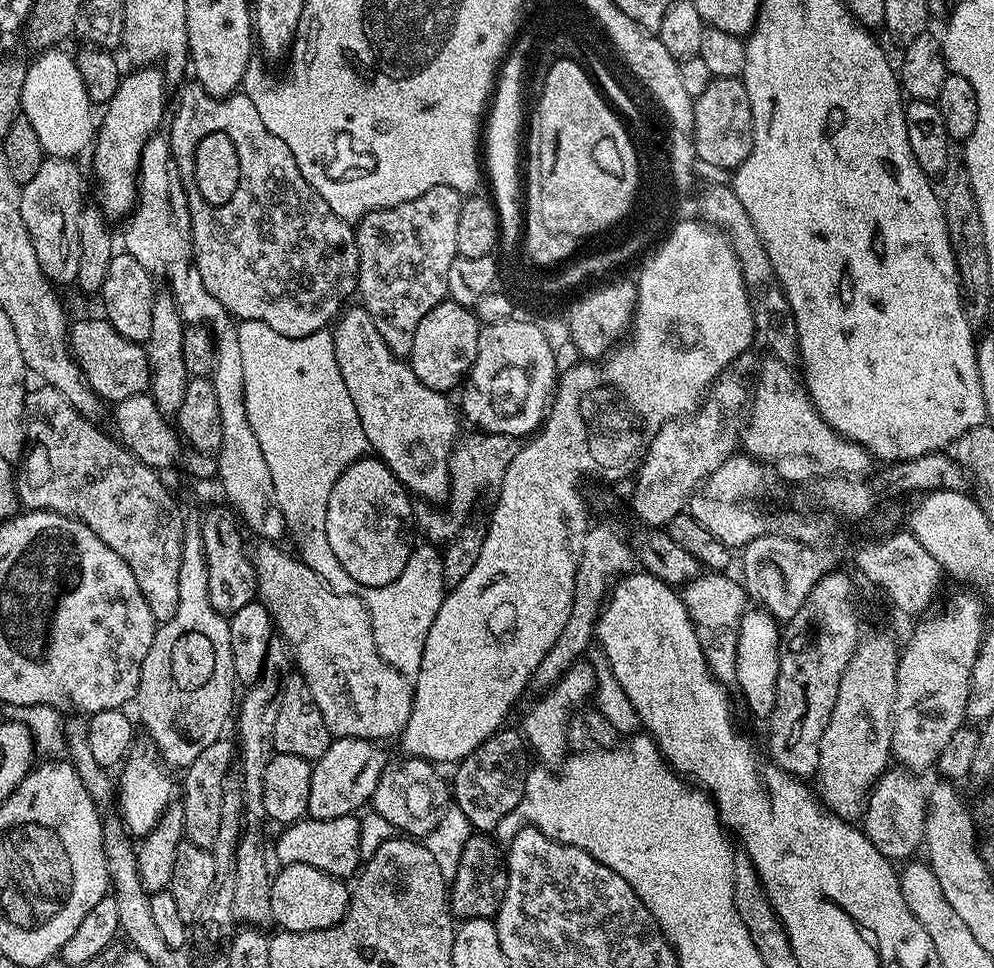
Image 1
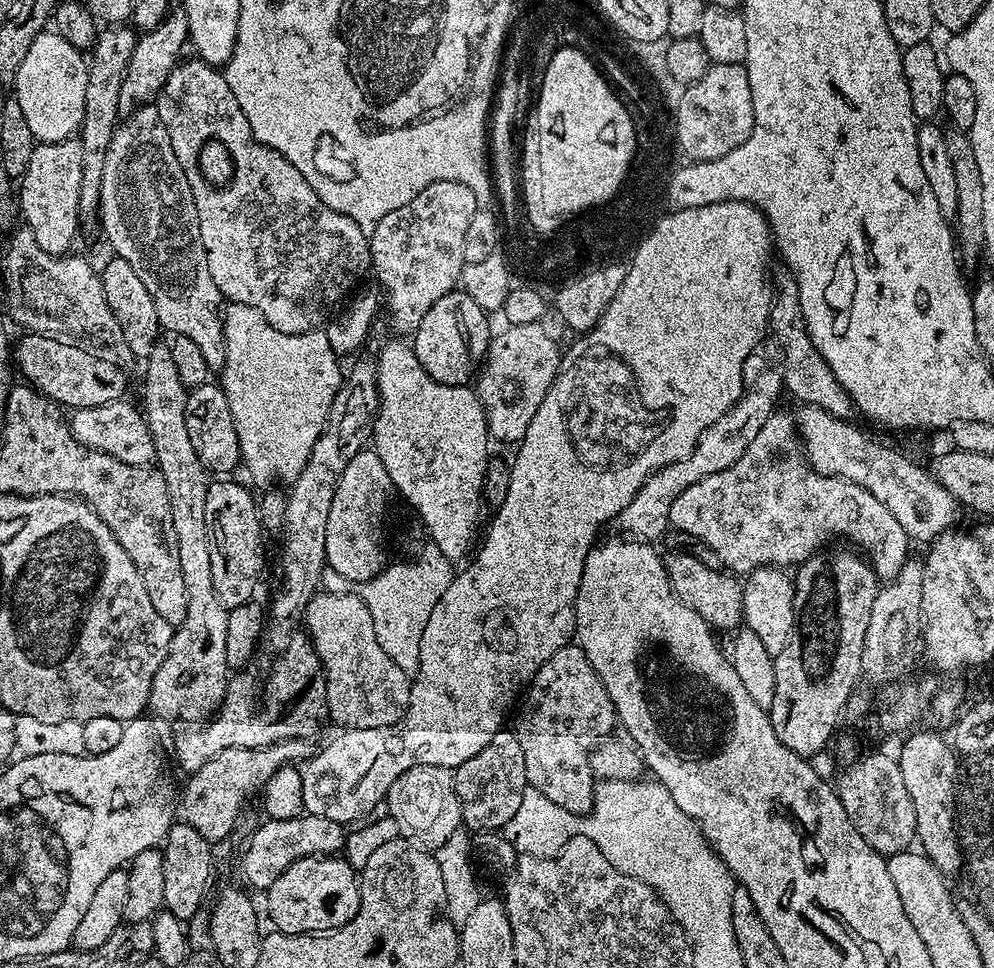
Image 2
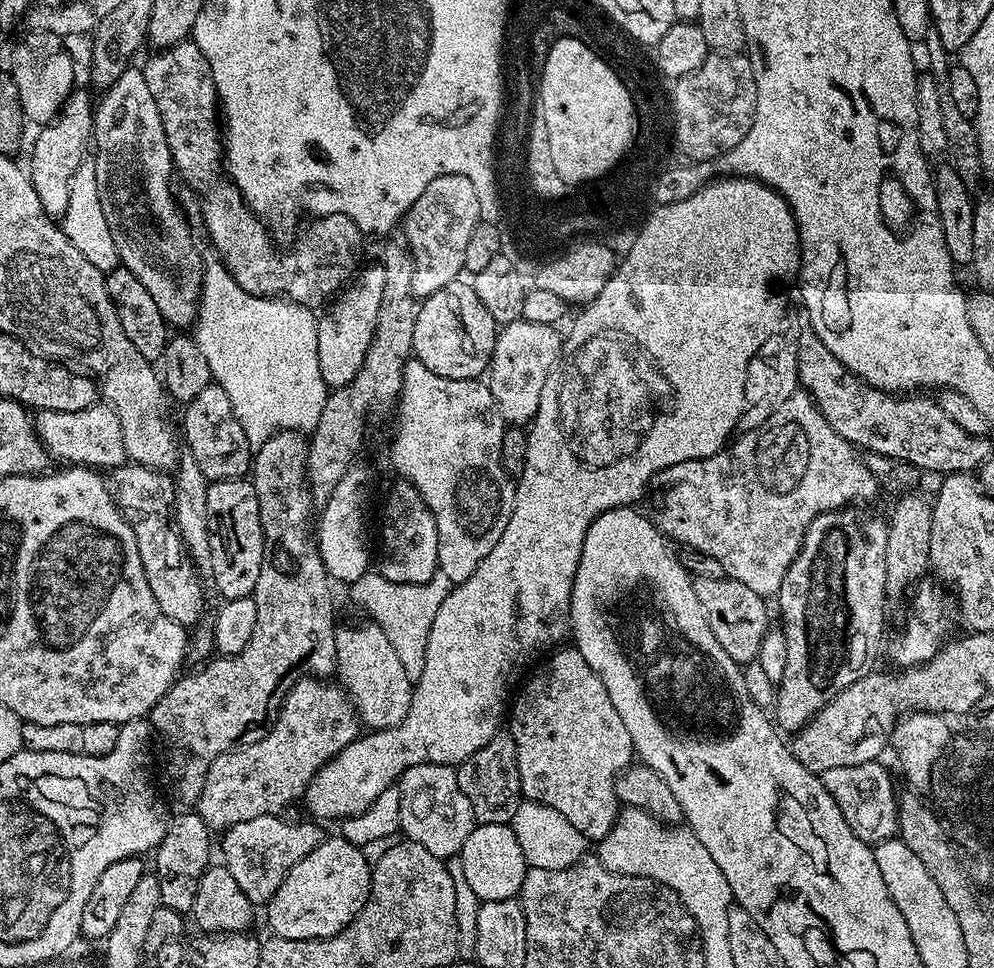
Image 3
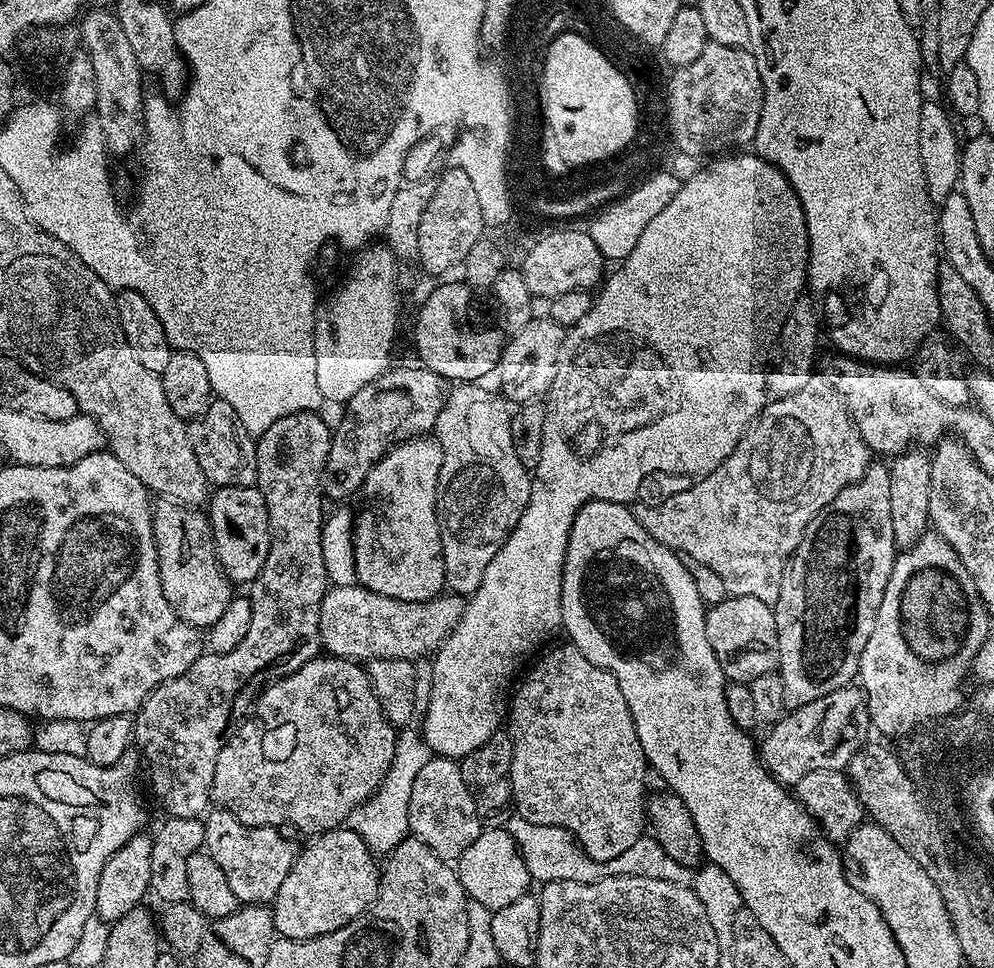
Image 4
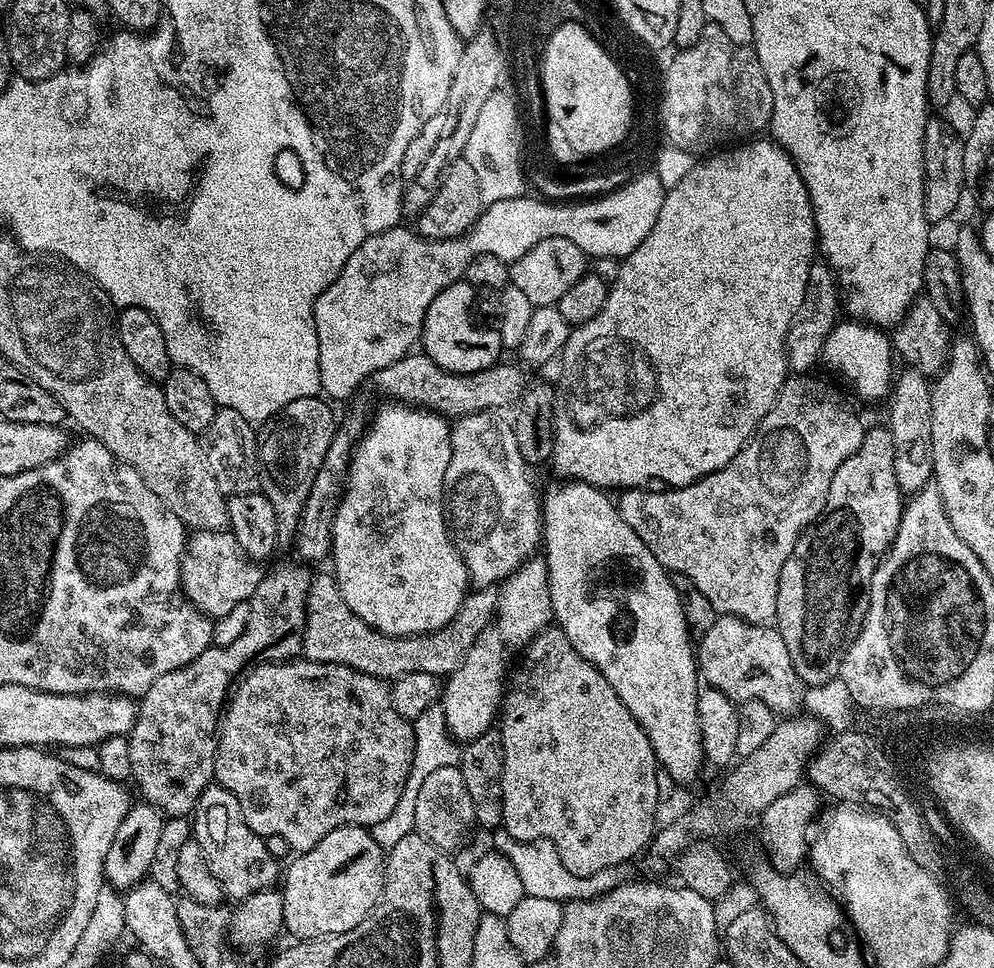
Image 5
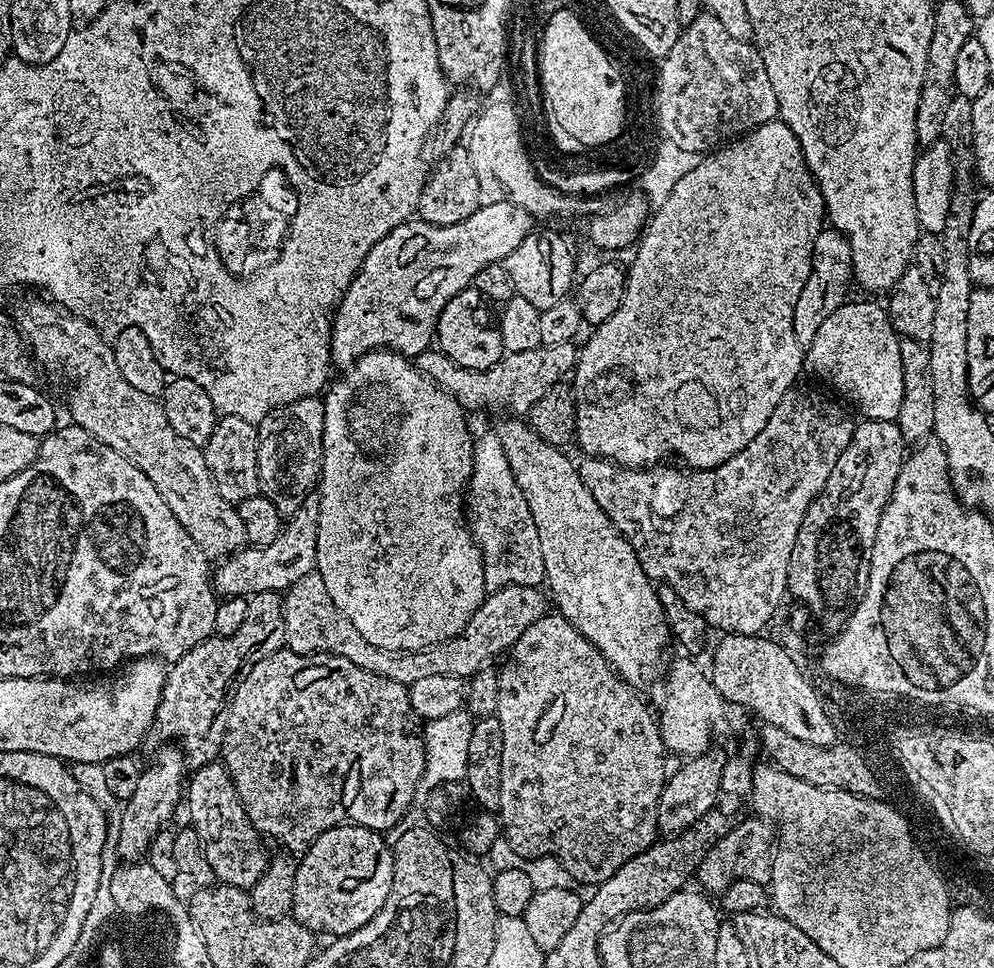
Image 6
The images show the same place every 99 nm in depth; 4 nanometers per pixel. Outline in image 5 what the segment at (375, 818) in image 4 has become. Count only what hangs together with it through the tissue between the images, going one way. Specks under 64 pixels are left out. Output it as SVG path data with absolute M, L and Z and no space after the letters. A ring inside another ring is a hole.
M434 702L422 710L421 714L412 723L415 738L414 762L411 763L410 774L407 775L406 785L403 786L402 794L394 810L390 812L374 825L371 825L370 831L375 841L385 851L392 849L406 834L415 831L414 811L415 803L418 800L419 787L425 782L427 775L432 774L443 766L457 765L459 761L459 747L455 739L450 735L447 726L445 726L445 712L443 703Z

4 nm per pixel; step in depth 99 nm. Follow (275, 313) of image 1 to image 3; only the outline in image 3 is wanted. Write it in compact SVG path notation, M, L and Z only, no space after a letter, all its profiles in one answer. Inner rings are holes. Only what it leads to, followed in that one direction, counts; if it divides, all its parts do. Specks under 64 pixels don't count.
M187 39L152 55L156 56L142 64L146 86L150 86L158 114L162 114L162 130L166 130L166 146L170 146L175 175L179 179L181 176L200 195L204 228L220 255L217 256L219 263L242 290L255 296L292 300L310 309L323 300L331 301L361 267L360 255L366 240L358 226L338 214L318 216L293 248L276 252L265 221L245 204L240 189L228 192L232 181L222 175L222 128L218 123L216 87L206 54Z

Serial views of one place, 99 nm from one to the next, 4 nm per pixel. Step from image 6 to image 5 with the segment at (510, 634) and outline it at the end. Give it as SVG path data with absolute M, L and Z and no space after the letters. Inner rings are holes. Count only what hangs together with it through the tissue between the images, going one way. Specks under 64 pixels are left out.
M313 575L308 591L308 613L304 623L303 659L323 664L345 664L359 672L379 676L385 682L411 672L425 672L437 678L447 678L463 660L478 634L487 628L496 611L495 587L472 588L458 606L454 618L433 632L420 636L387 636L372 628L342 598L335 575Z

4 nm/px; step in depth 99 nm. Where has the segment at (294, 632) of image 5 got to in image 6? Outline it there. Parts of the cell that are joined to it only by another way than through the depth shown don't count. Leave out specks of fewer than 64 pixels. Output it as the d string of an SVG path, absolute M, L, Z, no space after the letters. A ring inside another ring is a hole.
M260 592L248 600L246 622L234 634L202 641L167 669L154 728L162 739L180 743L179 751L189 769L201 768L219 757L226 701L250 662L285 647L284 606L281 593Z

